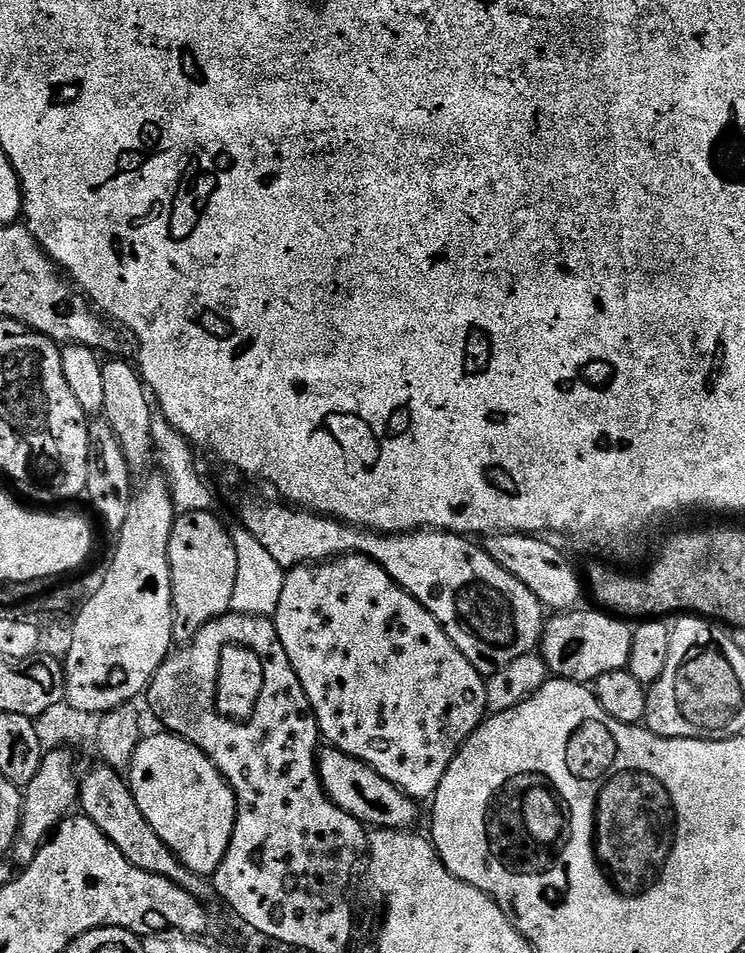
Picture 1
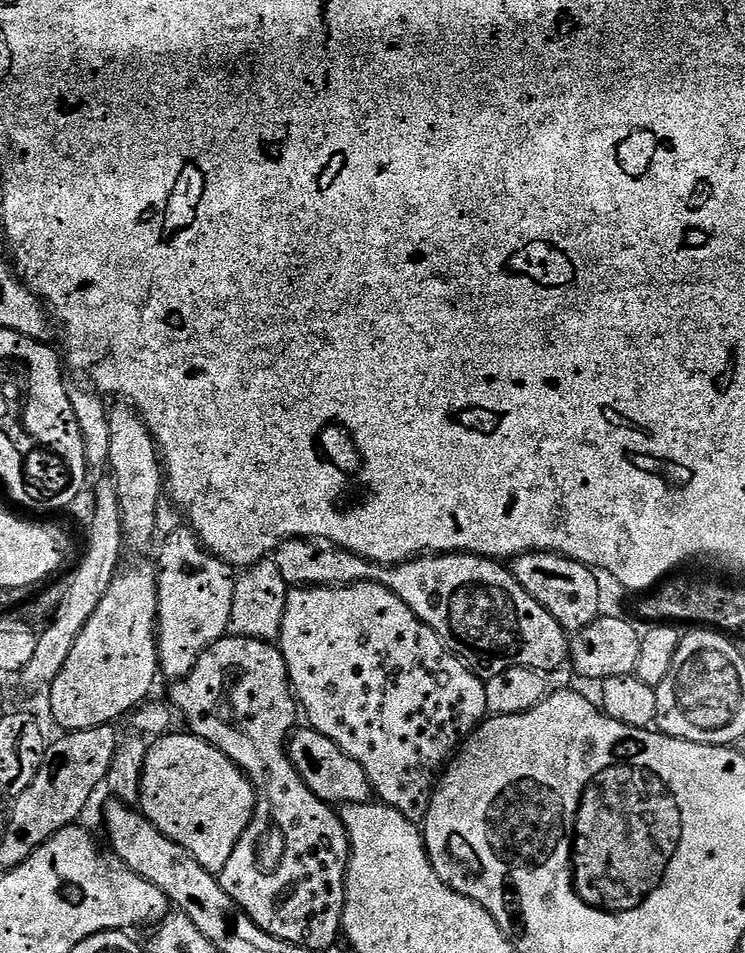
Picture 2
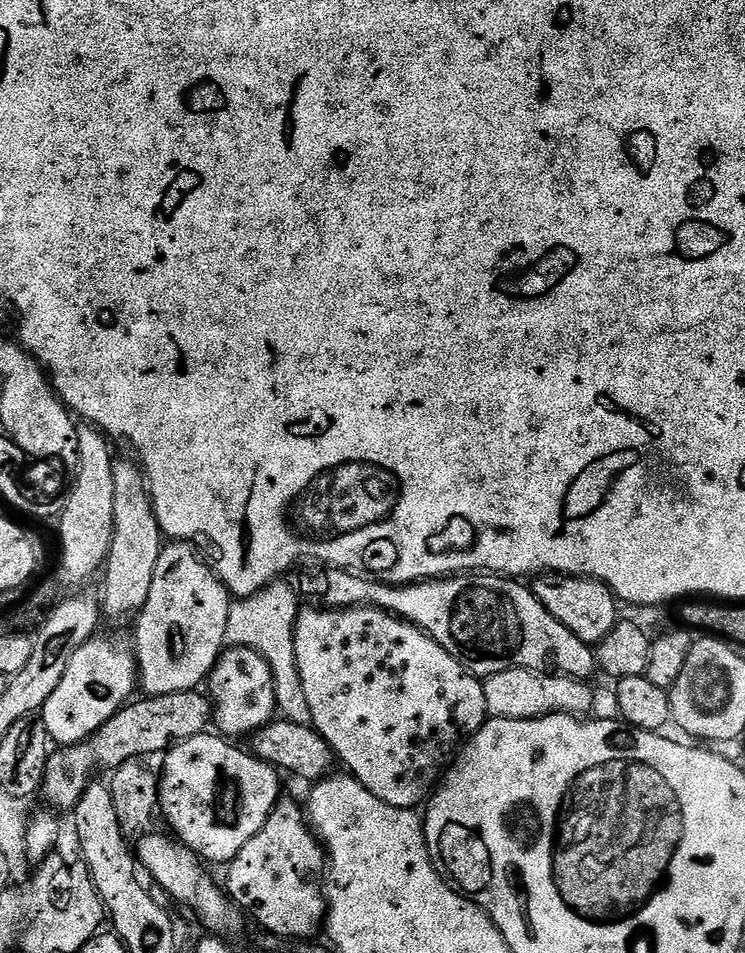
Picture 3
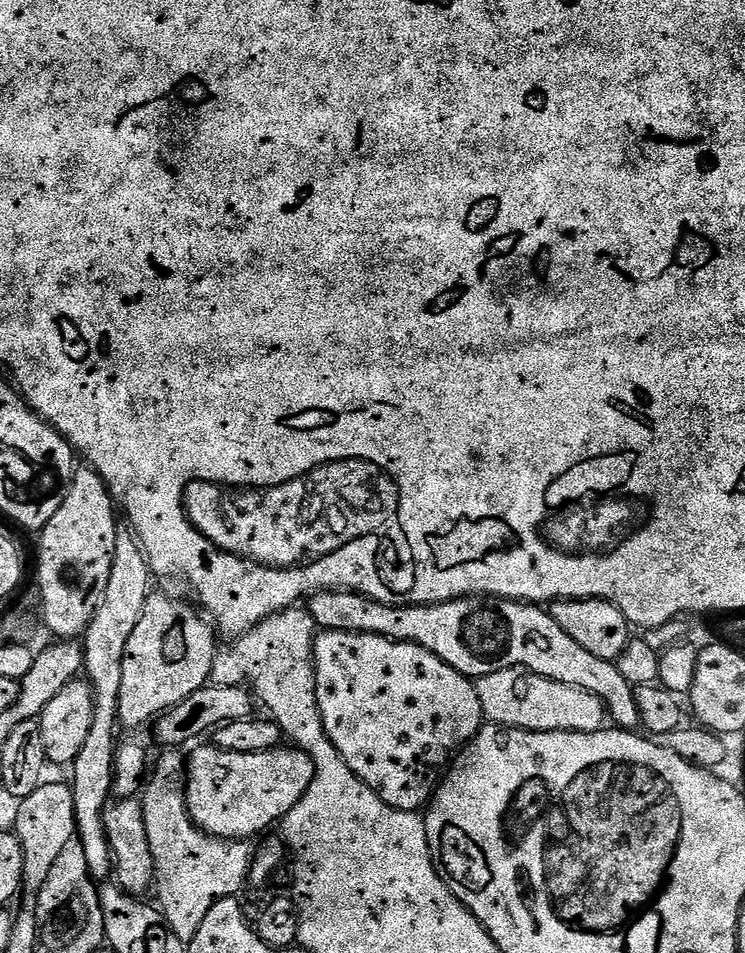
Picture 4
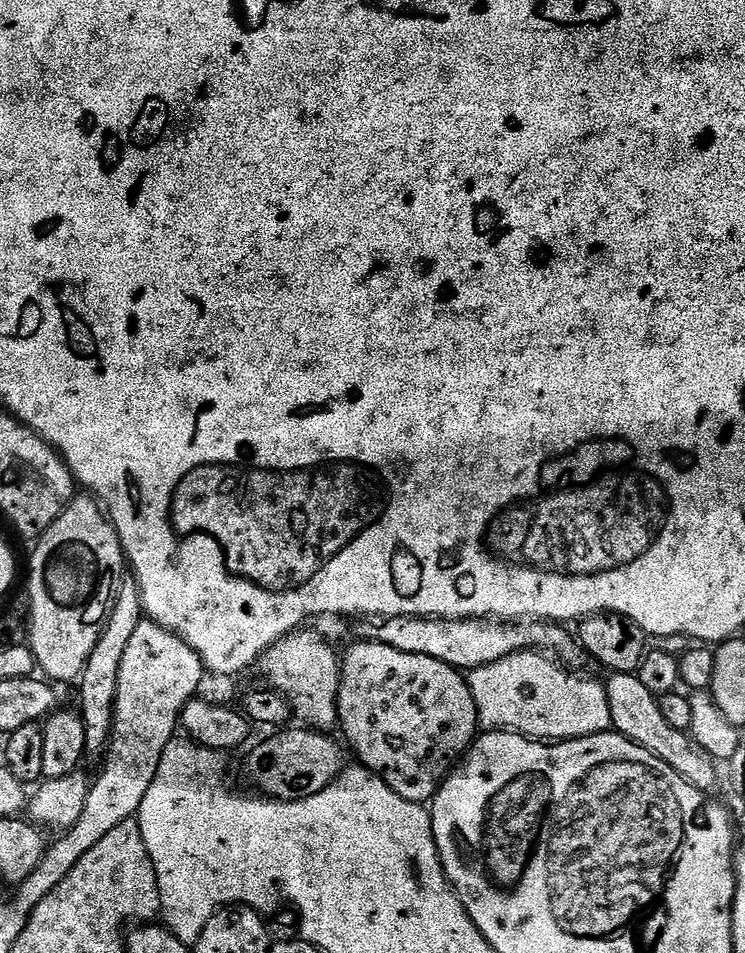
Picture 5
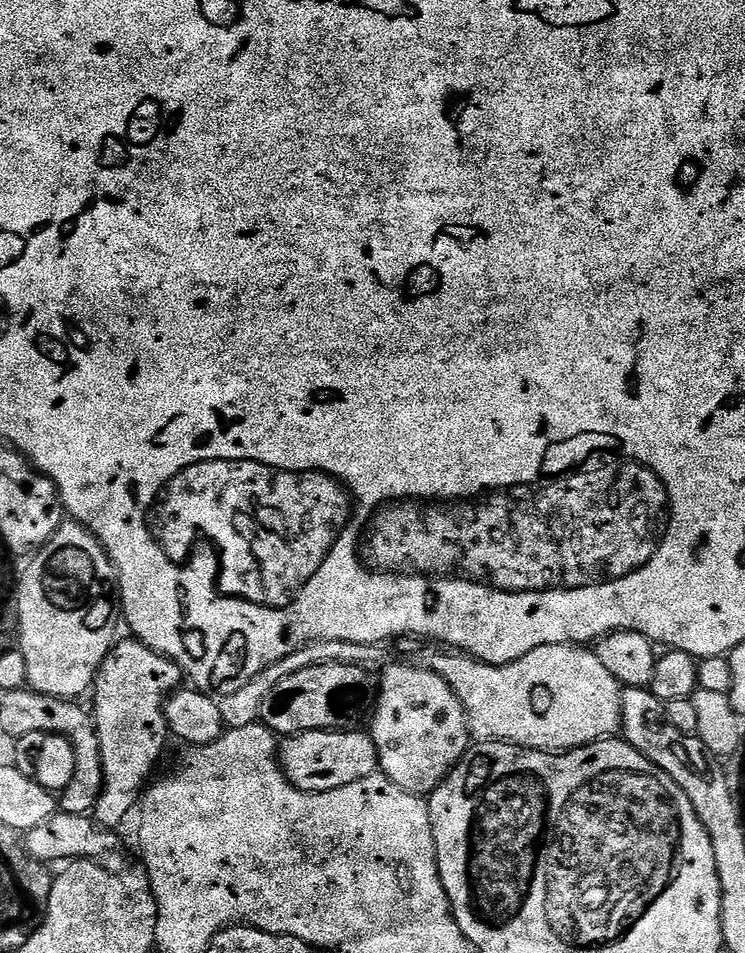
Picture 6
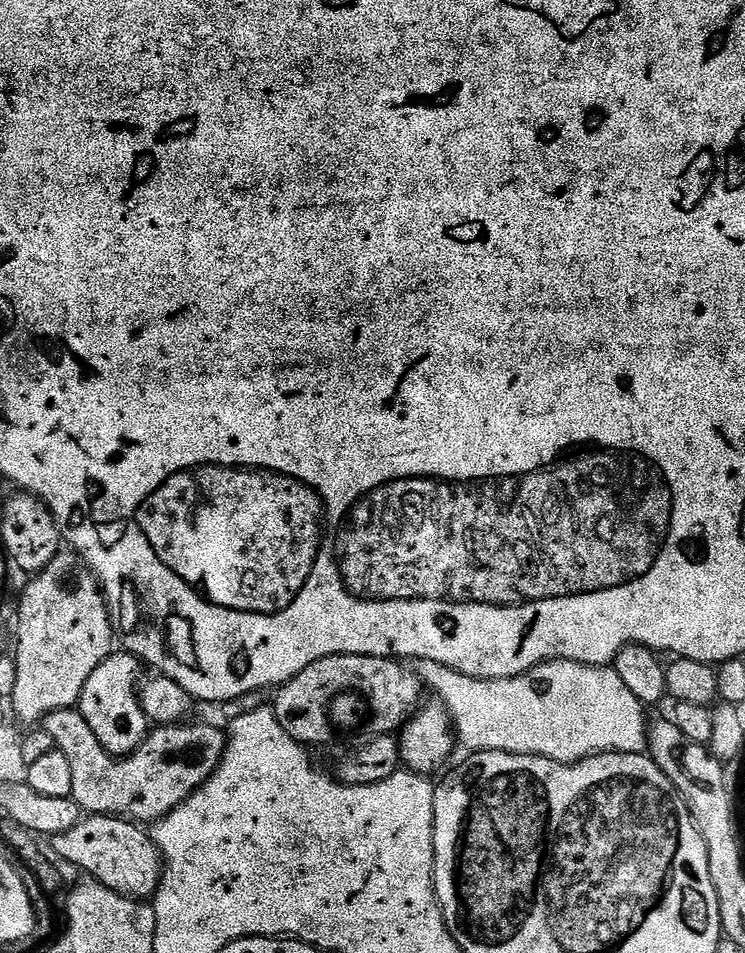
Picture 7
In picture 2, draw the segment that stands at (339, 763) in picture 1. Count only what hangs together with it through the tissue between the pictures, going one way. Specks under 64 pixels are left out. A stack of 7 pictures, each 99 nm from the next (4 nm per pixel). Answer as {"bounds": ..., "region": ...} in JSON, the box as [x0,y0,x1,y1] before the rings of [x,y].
{"bounds":[288,726,373,804],"region":[[[311,726],[297,727],[288,741],[288,757],[309,790],[328,804],[366,804],[373,799],[372,782],[366,770],[350,754],[343,752],[326,734]]]}

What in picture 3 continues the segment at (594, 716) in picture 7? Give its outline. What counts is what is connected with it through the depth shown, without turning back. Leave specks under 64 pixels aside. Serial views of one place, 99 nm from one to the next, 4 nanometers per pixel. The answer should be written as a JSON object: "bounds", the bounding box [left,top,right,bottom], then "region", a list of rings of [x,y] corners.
{"bounds":[483,668,592,720],"region":[[[511,668],[483,681],[489,717],[497,720],[533,720],[552,712],[588,714],[592,708],[592,692],[583,680],[559,674],[541,674],[529,668]]]}

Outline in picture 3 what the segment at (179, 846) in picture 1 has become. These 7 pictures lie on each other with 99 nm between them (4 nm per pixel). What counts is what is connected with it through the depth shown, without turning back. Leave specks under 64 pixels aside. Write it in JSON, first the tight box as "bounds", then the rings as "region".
{"bounds":[159,731,281,866],"region":[[[211,731],[204,732],[194,738],[186,738],[180,744],[173,744],[167,752],[163,753],[164,769],[159,769],[160,777],[160,803],[159,815],[168,819],[168,824],[173,828],[175,839],[185,844],[191,852],[195,852],[201,861],[209,860],[212,864],[227,866],[232,859],[266,826],[270,814],[280,803],[281,773],[266,761],[251,751],[243,752],[235,748],[235,743],[229,742],[219,734]]]}

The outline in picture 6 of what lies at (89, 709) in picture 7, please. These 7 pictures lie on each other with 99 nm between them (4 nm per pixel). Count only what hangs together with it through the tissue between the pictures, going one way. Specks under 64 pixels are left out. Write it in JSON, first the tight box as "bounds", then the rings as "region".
{"bounds":[94,639,182,830],"region":[[[121,639],[108,653],[94,685],[94,719],[104,771],[104,788],[96,799],[94,819],[113,830],[119,829],[119,824],[137,811],[142,793],[153,779],[152,771],[170,741],[168,718],[164,713],[166,698],[182,684],[180,665],[146,647],[141,640],[127,639]]]}

